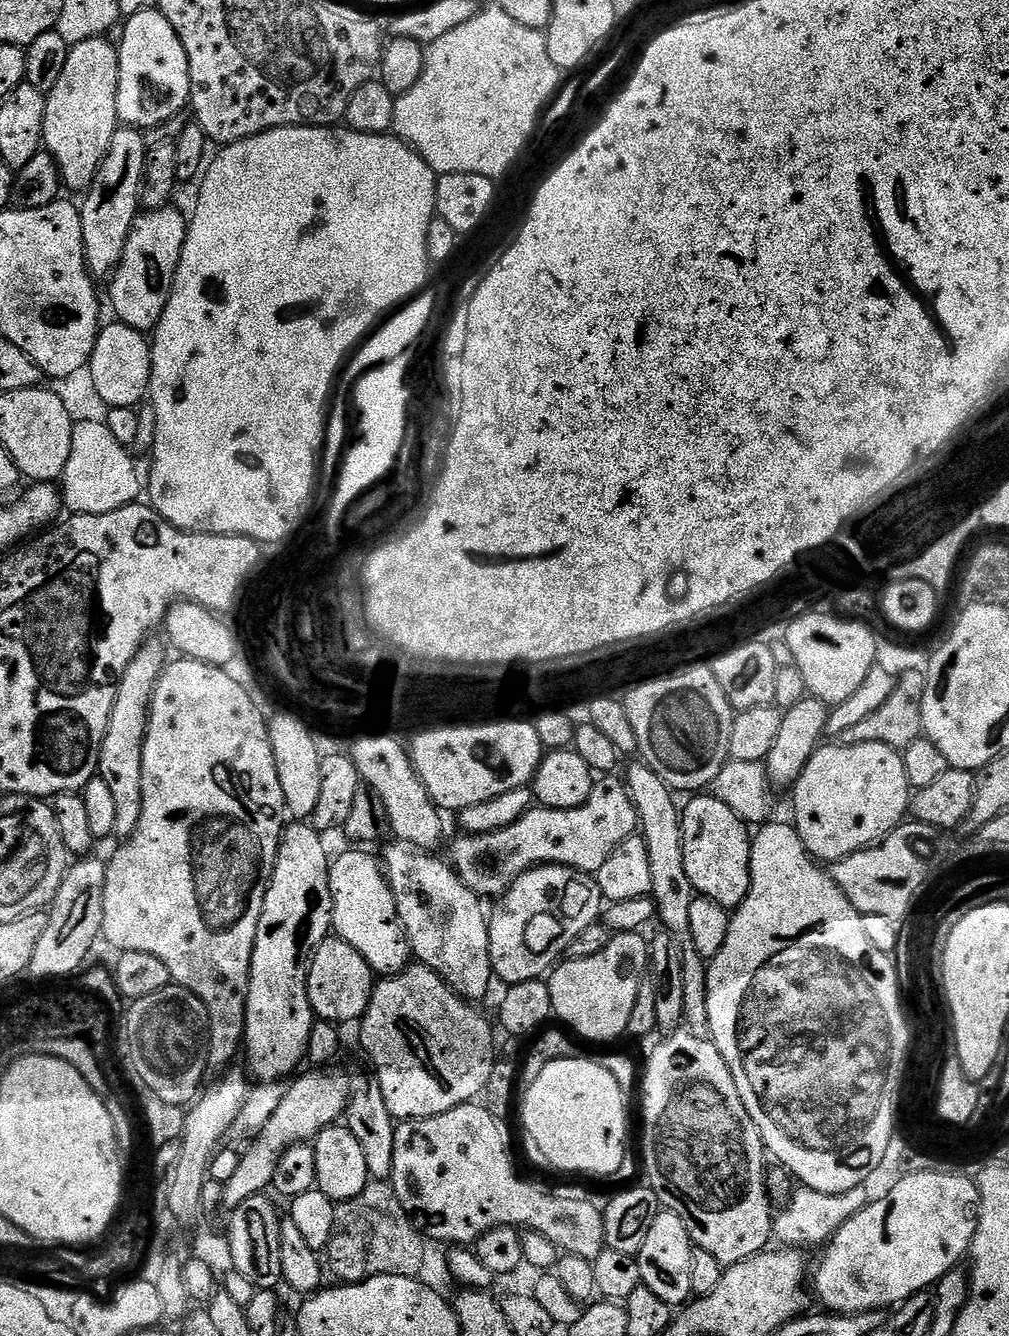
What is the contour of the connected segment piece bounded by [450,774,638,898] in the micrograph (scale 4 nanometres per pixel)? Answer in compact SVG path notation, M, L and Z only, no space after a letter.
M616 774L601 775L592 785L590 798L577 808L536 806L525 816L518 818L518 822L514 822L509 828L481 836L460 834L452 844L452 857L450 857L450 863L460 876L460 881L481 898L487 896L499 898L523 872L529 872L530 869L538 868L541 864L561 864L567 868L575 868L577 872L595 874L602 866L602 862L610 858L612 851L626 837L633 835L638 828L636 807L632 805L625 781L621 777L619 780L618 777L619 775Z

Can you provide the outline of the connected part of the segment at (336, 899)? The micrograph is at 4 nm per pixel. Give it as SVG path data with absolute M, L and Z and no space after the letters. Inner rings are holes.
M344 852L340 857L331 861L328 870L328 885L332 891L332 926L335 935L354 946L358 954L372 968L377 977L387 978L397 976L410 964L410 949L408 947L408 935L400 924L400 915L396 909L396 899L392 888L388 885L388 879L384 877L384 869L381 861L376 860L368 852Z

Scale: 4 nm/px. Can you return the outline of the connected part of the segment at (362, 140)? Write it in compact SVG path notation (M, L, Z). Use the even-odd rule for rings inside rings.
M297 126L294 128L269 128L267 132L251 136L245 140L239 140L233 144L221 147L216 156L216 161L207 165L200 184L200 197L196 200L196 213L190 216L188 236L184 240L184 249L180 265L174 278L174 286L170 298L166 302L166 310L162 318L156 324L154 335L150 340L152 349L152 383L150 385L150 401L152 400L152 412L156 415L156 441L152 444L152 473L146 476L146 496L150 501L150 507L160 515L166 522L170 522L181 532L211 532L213 536L226 534L227 536L248 536L251 540L265 542L264 540L276 540L282 542L286 534L292 528L296 528L301 519L298 509L302 506L302 498L308 493L308 479L310 478L310 462L314 459L316 443L318 442L317 416L321 405L322 390L326 390L326 380L332 375L334 365L340 363L344 357L344 351L348 351L353 340L363 338L366 326L372 324L372 319L380 316L380 311L396 304L408 292L416 292L420 284L425 280L430 270L428 251L426 250L426 238L430 230L430 222L437 215L436 210L436 181L437 173L425 162L422 157L402 140L397 140L395 135L385 134L375 136L374 134L362 134L353 132L347 126L325 126L323 128L310 128Z

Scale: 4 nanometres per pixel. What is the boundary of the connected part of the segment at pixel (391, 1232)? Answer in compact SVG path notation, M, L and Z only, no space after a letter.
M372 1180L358 1198L336 1204L334 1230L326 1249L326 1268L344 1284L361 1284L375 1276L421 1275L425 1237L406 1214L396 1191L386 1180Z

